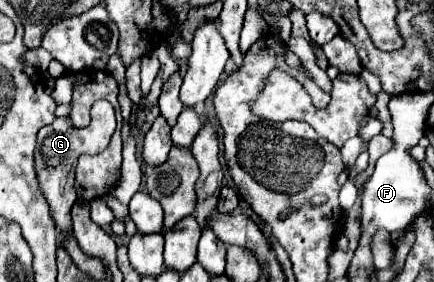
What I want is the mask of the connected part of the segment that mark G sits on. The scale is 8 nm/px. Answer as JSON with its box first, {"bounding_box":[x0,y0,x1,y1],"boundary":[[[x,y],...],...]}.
{"bounding_box":[34,100,116,231],"boundary":[[[99,100],[94,103],[90,115],[90,125],[83,129],[74,127],[70,117],[58,117],[54,123],[44,125],[38,131],[38,147],[36,147],[36,153],[34,153],[38,181],[40,181],[42,193],[48,197],[48,203],[50,203],[56,227],[58,229],[66,229],[66,231],[72,227],[70,209],[72,209],[74,201],[78,199],[76,189],[74,189],[74,171],[76,171],[78,157],[82,153],[96,155],[98,151],[102,151],[104,147],[108,146],[111,136],[116,129],[115,111],[108,101]]]}

